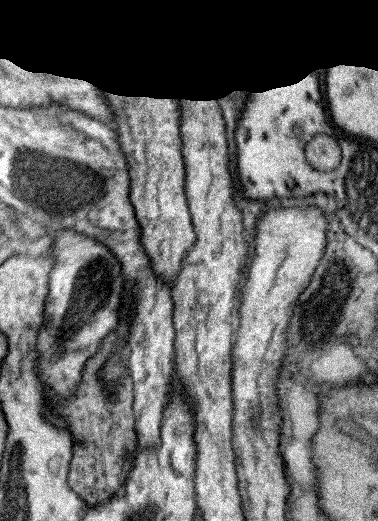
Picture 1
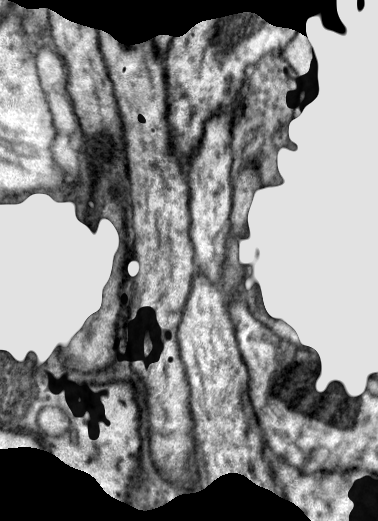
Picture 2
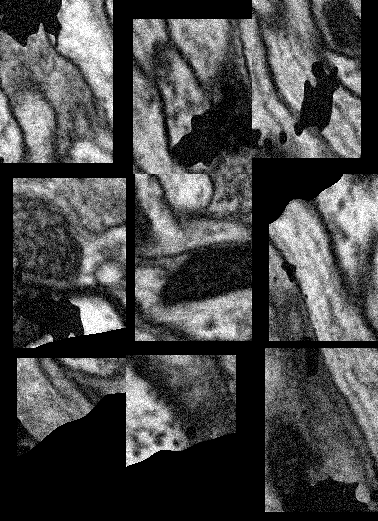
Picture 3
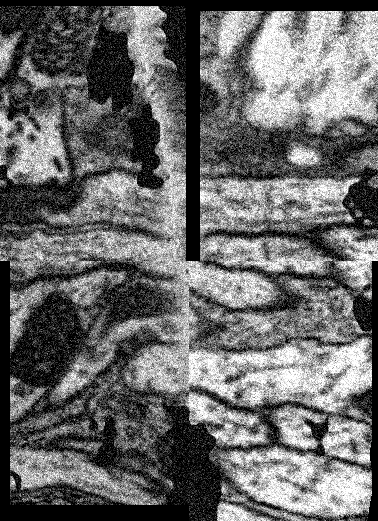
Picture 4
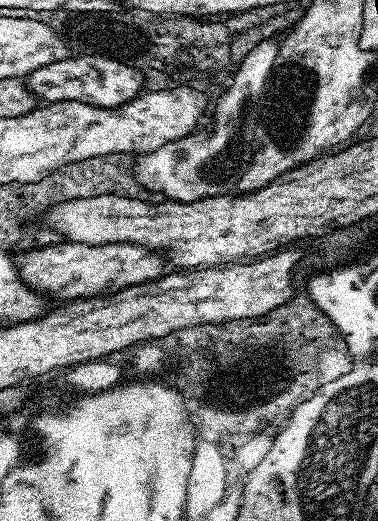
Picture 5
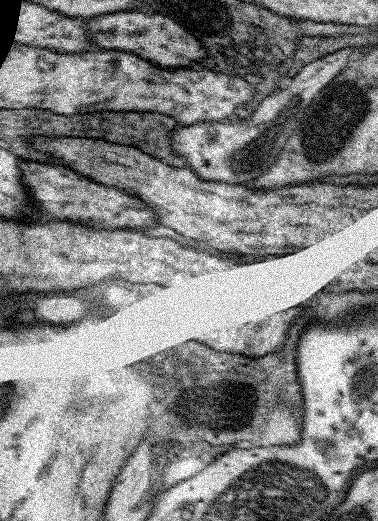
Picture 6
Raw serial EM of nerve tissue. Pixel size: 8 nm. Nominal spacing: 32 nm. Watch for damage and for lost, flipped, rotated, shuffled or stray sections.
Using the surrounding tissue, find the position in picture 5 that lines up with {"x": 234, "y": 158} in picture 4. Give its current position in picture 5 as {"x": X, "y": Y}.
{"x": 164, "y": 355}

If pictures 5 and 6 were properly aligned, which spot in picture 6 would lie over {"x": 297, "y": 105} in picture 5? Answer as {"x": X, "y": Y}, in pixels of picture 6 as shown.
{"x": 340, "y": 125}

